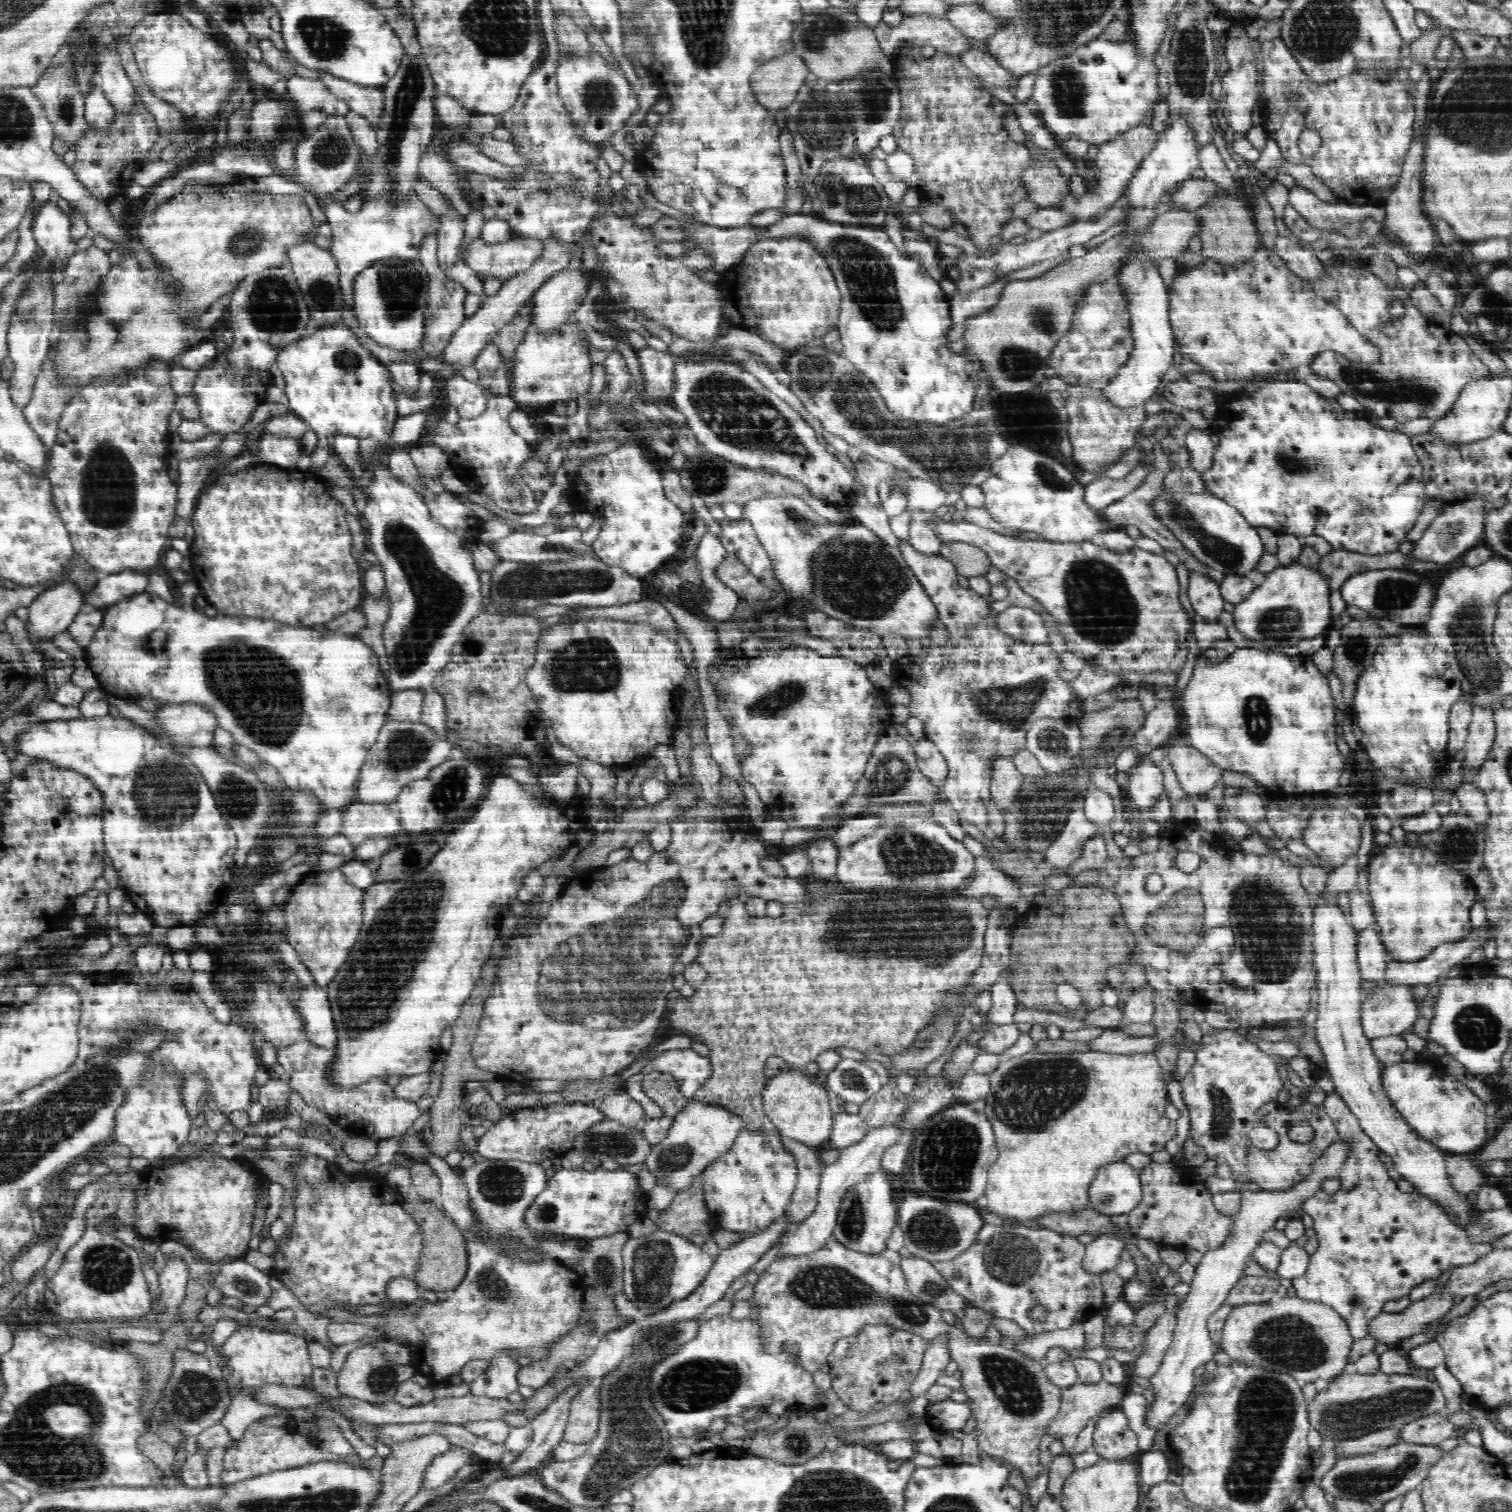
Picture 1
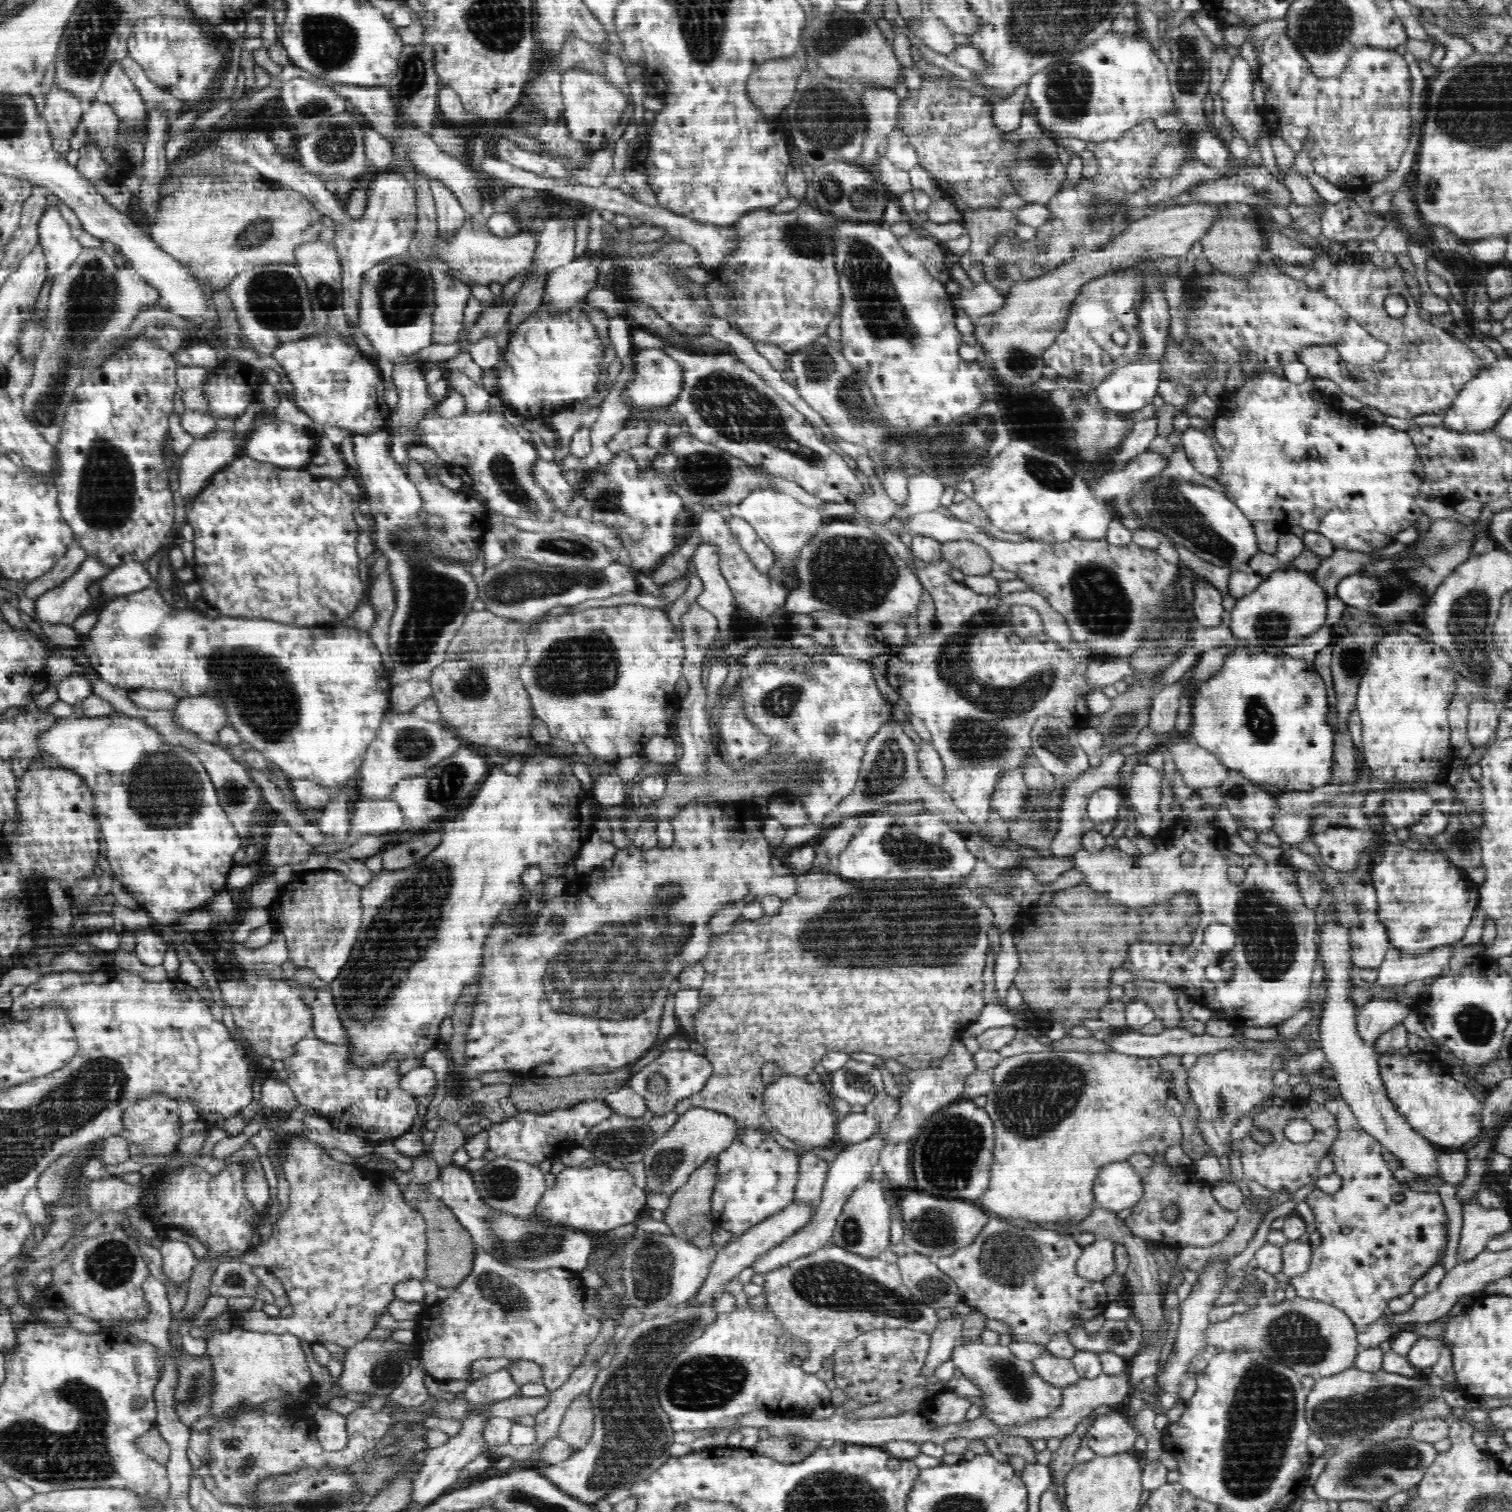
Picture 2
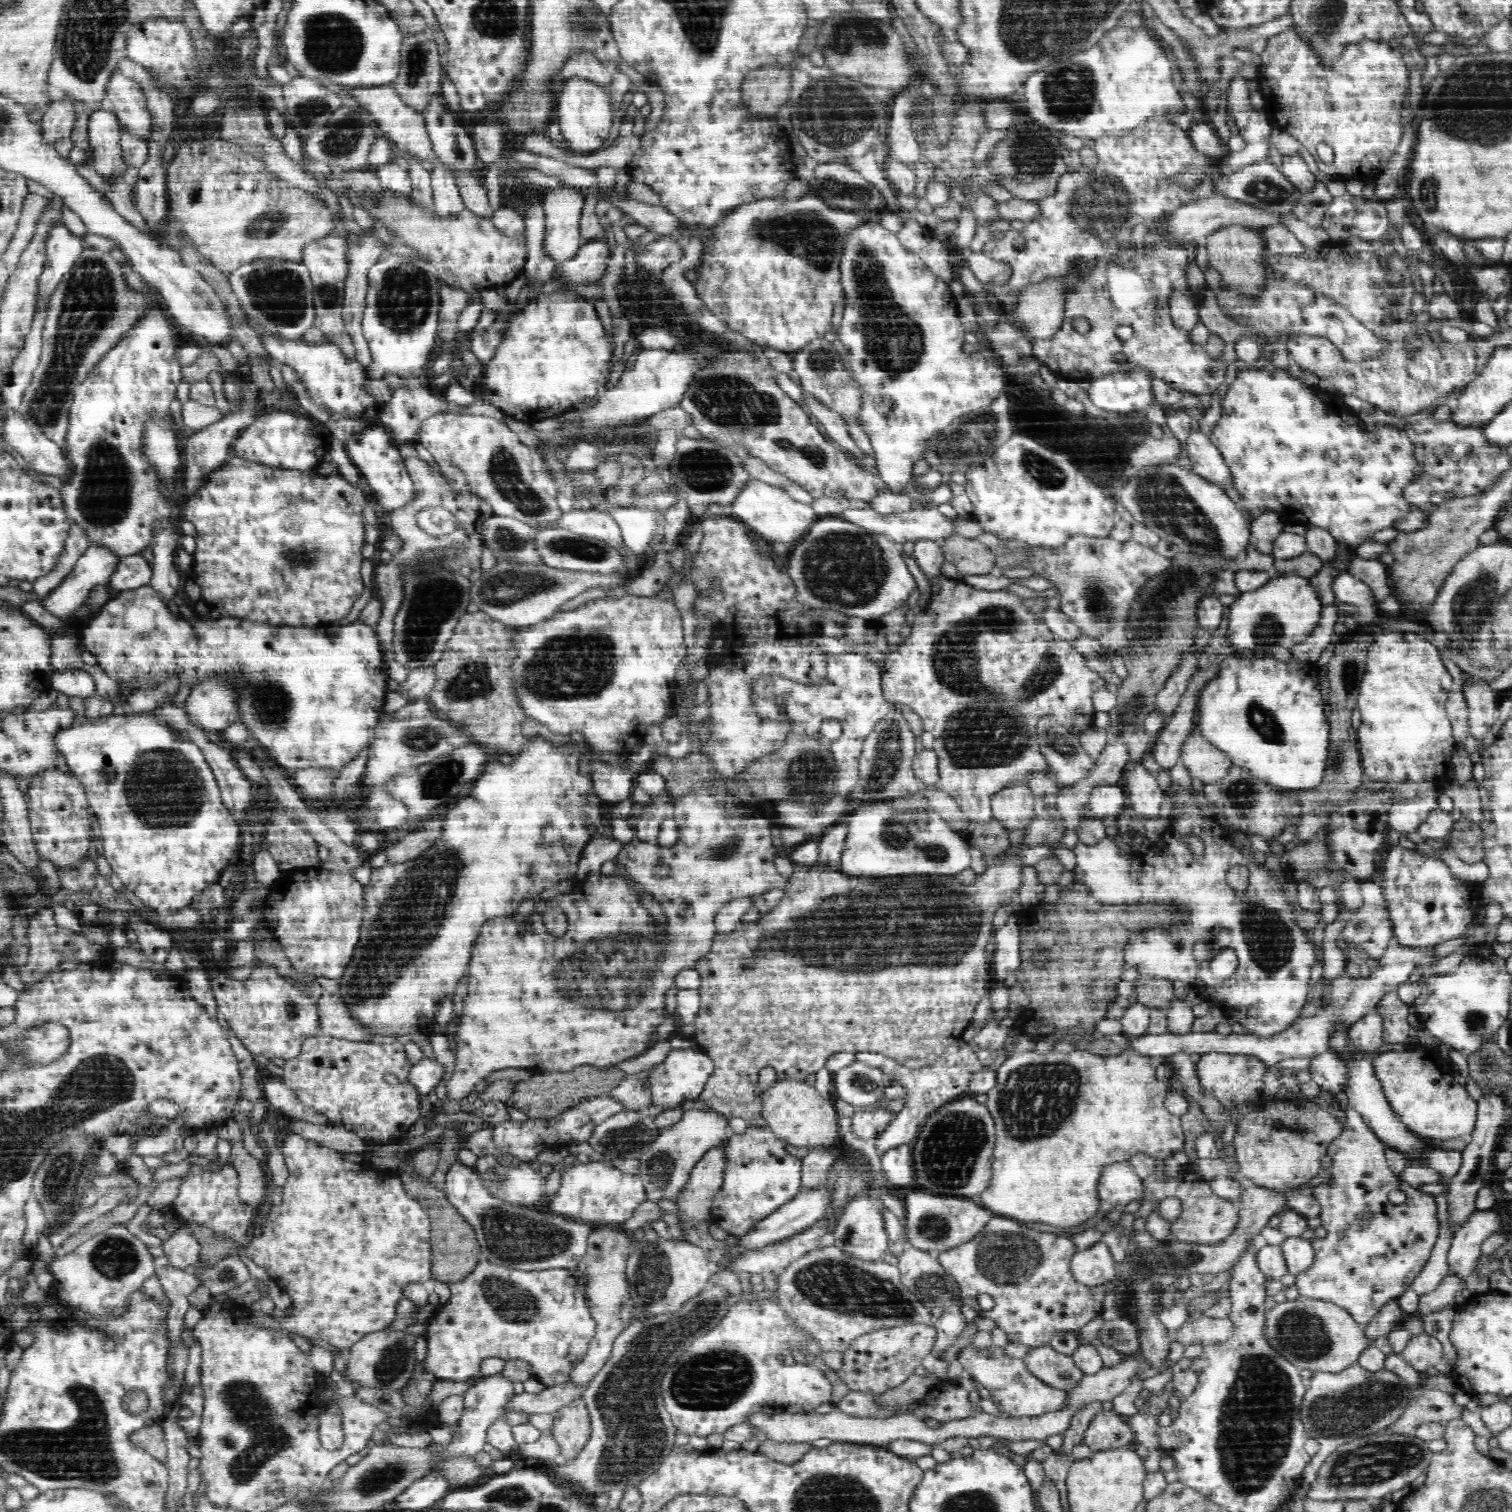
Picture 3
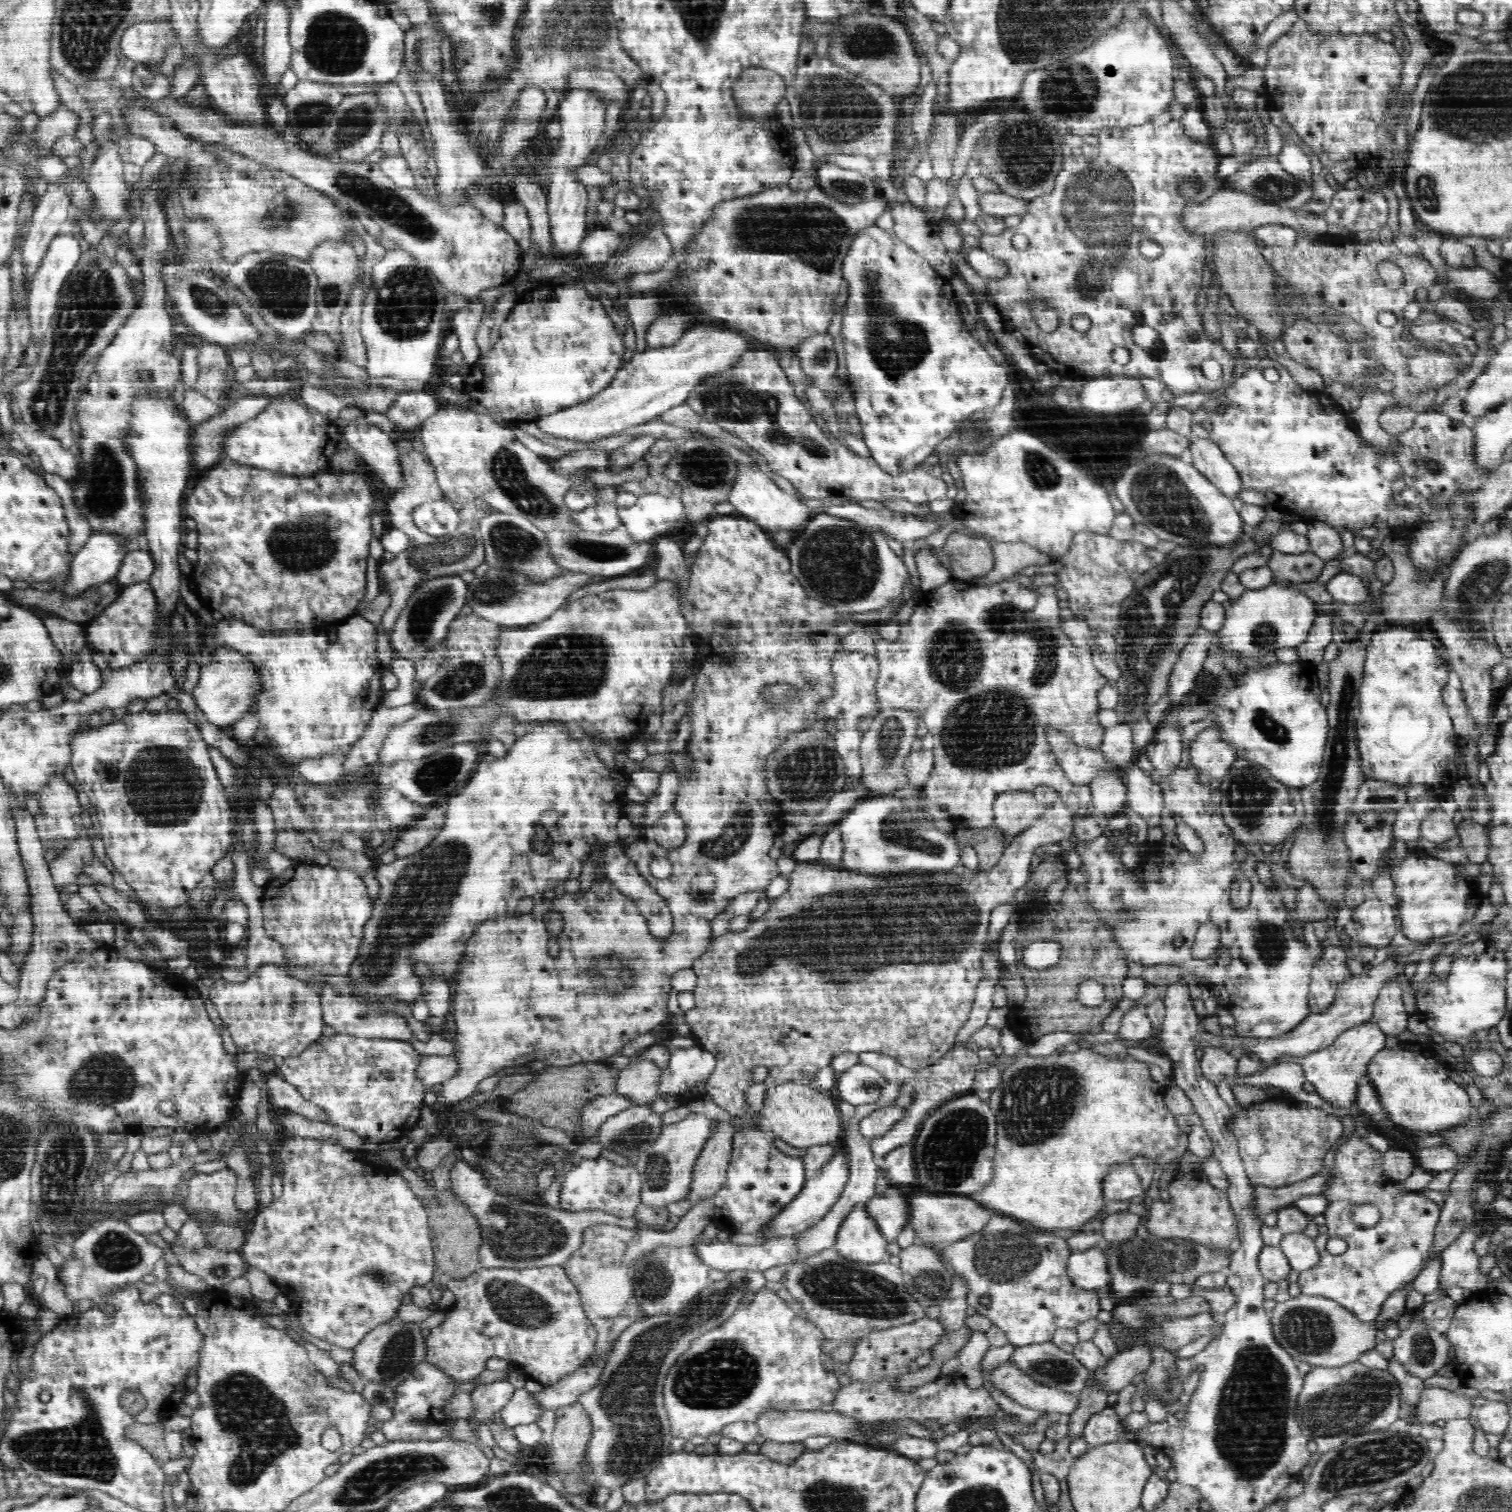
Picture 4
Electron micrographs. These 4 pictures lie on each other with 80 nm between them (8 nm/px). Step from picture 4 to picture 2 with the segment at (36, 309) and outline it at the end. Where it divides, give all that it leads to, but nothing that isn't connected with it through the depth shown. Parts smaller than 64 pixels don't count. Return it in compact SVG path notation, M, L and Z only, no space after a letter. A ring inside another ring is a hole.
M56 208L44 211L37 226L39 243L47 260L47 274L61 275L82 252L82 245L72 235L68 222Z

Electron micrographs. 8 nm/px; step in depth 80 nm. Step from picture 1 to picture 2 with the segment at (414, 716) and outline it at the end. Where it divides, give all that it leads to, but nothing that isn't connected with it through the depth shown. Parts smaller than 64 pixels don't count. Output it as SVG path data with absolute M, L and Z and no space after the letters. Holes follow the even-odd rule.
M429 678L426 680L406 680L391 688L389 701L391 712L412 713L412 710L426 697L432 694L432 685Z

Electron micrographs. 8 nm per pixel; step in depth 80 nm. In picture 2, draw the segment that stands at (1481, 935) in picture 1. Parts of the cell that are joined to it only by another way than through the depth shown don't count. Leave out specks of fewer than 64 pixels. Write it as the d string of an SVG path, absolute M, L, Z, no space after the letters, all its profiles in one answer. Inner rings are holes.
M1453 944L1442 945L1422 954L1402 954L1390 945L1374 984L1385 990L1390 987L1400 989L1409 982L1435 979L1449 971L1448 962L1459 947L1454 949Z

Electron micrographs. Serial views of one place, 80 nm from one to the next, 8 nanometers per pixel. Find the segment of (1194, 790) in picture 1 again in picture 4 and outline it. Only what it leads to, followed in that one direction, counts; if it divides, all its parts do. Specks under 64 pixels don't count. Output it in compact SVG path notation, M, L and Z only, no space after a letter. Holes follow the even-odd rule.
M1207 727L1190 742L1190 762L1198 773L1210 776L1212 780L1223 780L1237 758L1235 748L1219 740L1219 728Z

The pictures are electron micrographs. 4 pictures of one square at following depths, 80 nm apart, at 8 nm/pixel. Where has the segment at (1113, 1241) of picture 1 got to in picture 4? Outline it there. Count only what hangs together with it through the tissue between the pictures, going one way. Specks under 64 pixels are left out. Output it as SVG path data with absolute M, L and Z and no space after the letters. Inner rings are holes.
M1098 1246L1084 1252L1073 1252L1067 1262L1070 1280L1086 1291L1097 1291L1110 1284L1107 1267L1107 1254Z

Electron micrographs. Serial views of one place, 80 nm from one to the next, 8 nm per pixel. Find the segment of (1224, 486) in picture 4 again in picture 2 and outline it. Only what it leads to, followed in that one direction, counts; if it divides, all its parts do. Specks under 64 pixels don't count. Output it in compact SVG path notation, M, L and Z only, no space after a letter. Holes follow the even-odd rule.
M1190 426L1180 436L1186 456L1198 472L1210 477L1220 473L1221 466L1213 447L1214 439Z

